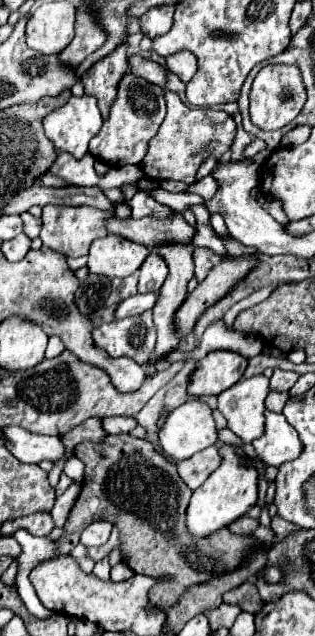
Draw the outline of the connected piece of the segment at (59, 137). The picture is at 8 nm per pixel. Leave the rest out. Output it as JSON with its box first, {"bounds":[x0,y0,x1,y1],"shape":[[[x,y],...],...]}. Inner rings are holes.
{"bounds":[45,96,101,158],"shape":[[[89,96],[71,98],[63,108],[57,108],[45,118],[45,136],[55,144],[57,152],[67,152],[73,158],[83,158],[89,140],[101,128],[97,100]]]}

